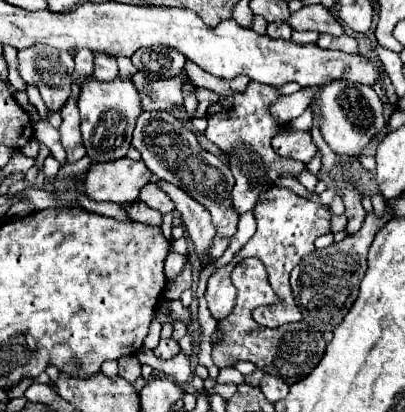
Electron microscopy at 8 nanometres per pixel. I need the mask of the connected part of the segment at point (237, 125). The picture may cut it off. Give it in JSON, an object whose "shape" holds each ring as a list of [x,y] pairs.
{"shape":[[[250,80],[244,92],[232,92],[232,94],[220,96],[220,100],[210,104],[206,110],[208,128],[204,134],[212,144],[216,144],[228,156],[228,166],[236,178],[236,184],[232,188],[232,200],[238,214],[252,212],[258,202],[258,196],[266,192],[268,188],[272,188],[278,178],[282,176],[296,178],[306,168],[302,162],[296,162],[294,158],[284,158],[276,154],[276,150],[270,144],[270,140],[278,132],[292,130],[292,126],[280,124],[270,114],[270,106],[278,102],[278,98],[280,98],[280,92],[276,86],[258,84]]]}

